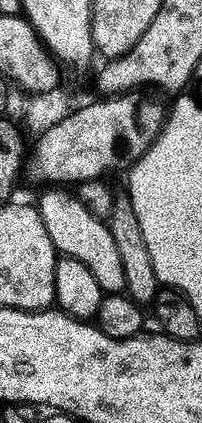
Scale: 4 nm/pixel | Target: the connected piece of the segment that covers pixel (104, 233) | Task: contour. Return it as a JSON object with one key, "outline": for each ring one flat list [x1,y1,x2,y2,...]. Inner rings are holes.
{"outline":[[49,190,39,201,41,217,47,226,47,234,51,234,51,242,62,257,83,262,91,274,95,274,95,282,106,294,121,294,126,291,122,255,115,244,109,224,100,220,91,210,85,208,80,195,69,190]]}

